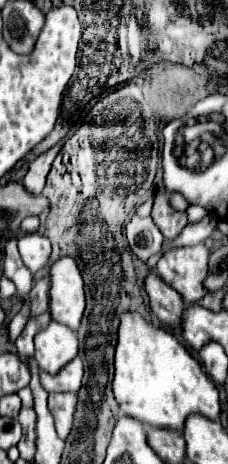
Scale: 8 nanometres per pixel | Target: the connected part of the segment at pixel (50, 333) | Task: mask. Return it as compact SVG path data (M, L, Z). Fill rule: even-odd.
M51 321L35 335L35 361L47 373L57 373L79 351L77 335L63 323Z

